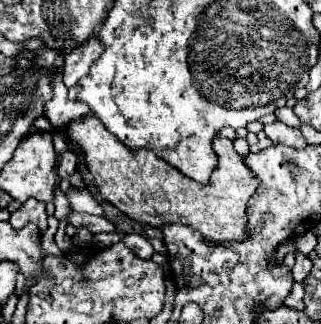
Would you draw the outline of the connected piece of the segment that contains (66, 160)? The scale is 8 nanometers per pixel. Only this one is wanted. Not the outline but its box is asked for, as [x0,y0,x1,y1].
[58,150,78,178]

